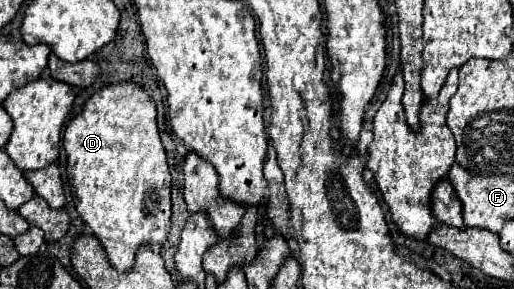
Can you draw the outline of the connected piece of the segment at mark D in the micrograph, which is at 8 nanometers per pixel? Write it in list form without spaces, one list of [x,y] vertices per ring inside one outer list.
[[[118,82],[98,90],[82,112],[68,122],[64,150],[68,156],[66,174],[74,188],[78,214],[100,240],[112,266],[120,272],[130,270],[140,244],[162,244],[170,232],[170,170],[156,126],[154,100],[134,82]]]

